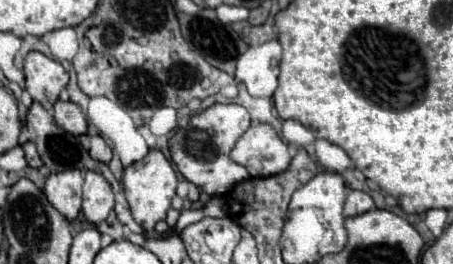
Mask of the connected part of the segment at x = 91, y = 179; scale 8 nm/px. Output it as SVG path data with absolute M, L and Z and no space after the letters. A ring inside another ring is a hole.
M86 171L82 211L90 223L104 221L114 209L114 193L110 183L98 171Z

